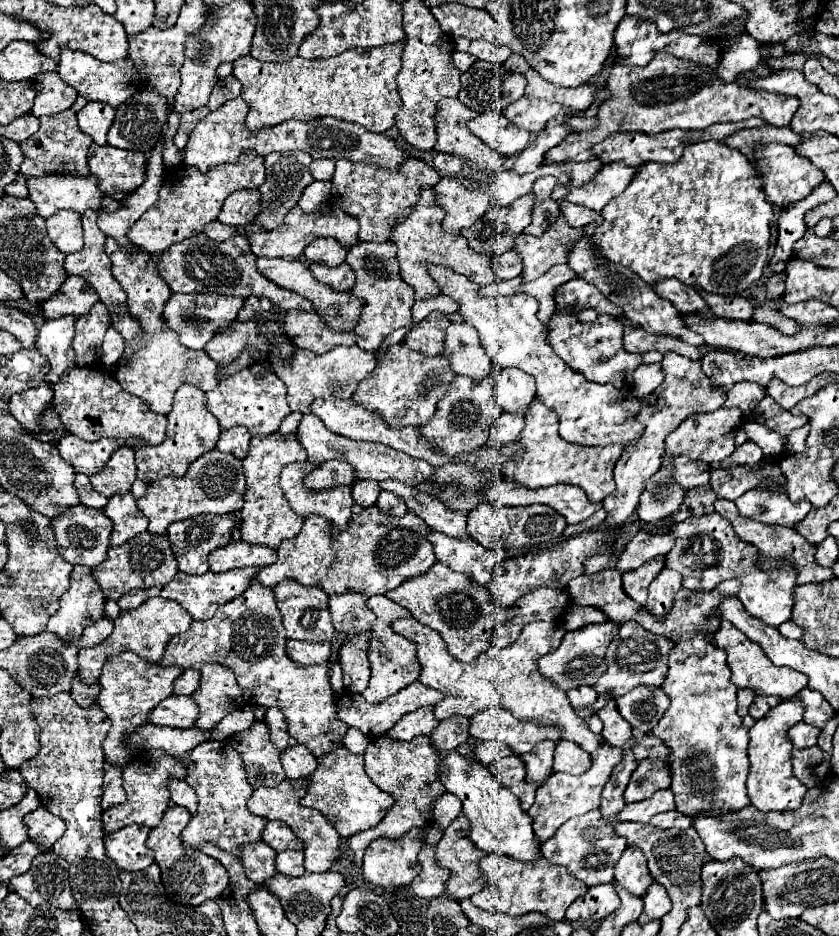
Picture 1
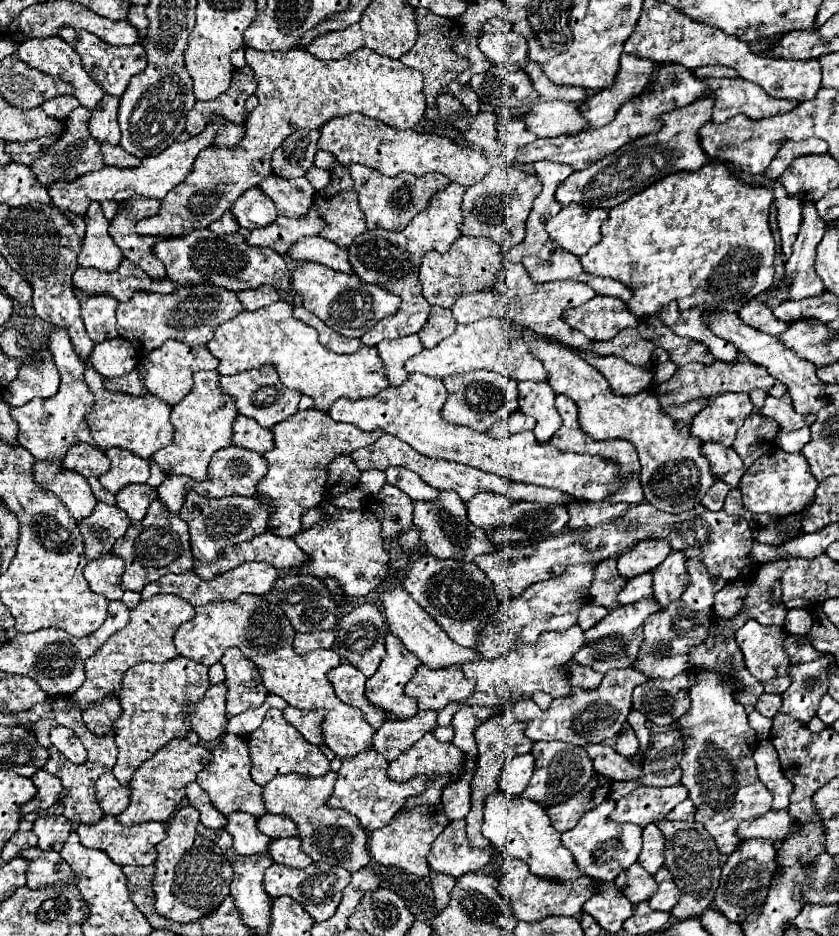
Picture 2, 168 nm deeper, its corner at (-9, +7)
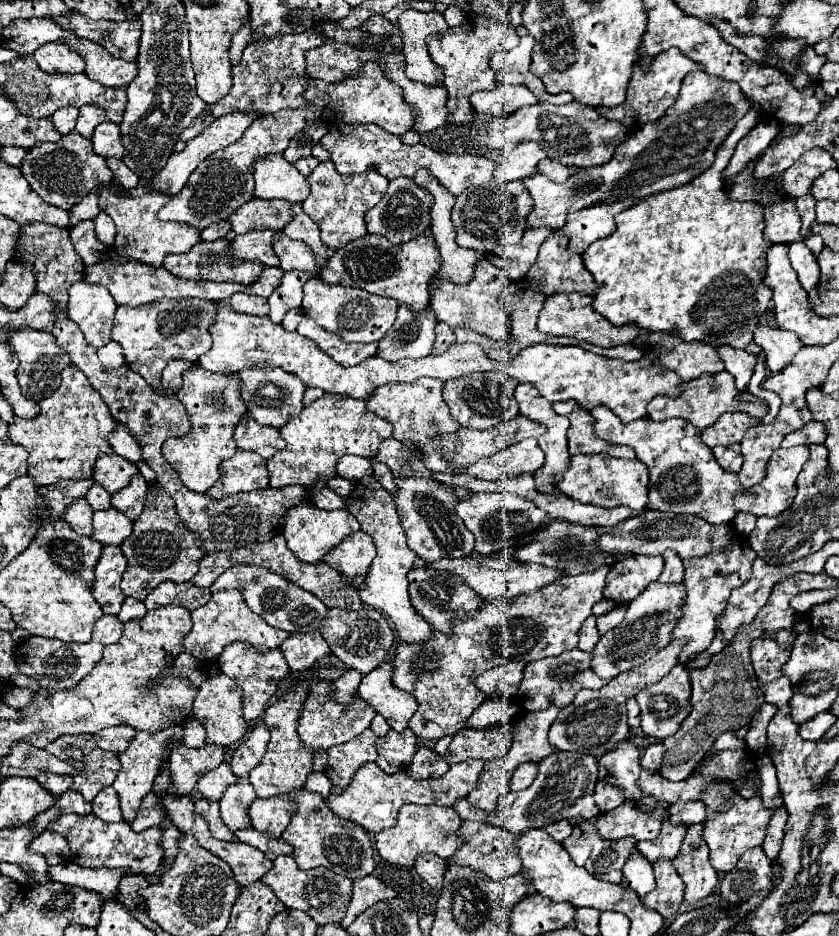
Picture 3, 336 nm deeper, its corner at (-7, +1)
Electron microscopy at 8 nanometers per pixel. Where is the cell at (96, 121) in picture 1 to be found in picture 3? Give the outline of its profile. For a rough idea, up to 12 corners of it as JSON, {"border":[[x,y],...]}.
{"border":[[102,121],[92,135],[94,153],[122,159],[120,127]]}

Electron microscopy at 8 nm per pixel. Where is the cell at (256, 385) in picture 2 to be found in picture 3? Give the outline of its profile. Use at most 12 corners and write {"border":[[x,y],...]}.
{"border":[[242,369],[244,405],[280,429],[304,409],[306,387],[282,369]]}

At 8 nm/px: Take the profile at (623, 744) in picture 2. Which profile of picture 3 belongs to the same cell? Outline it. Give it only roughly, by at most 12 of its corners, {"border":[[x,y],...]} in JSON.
{"border":[[622,741],[598,761],[598,777],[622,787],[626,799],[652,809],[650,799],[636,785],[642,751]]}

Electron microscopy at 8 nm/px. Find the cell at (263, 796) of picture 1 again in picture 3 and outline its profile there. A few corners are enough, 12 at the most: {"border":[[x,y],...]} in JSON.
{"border":[[320,793],[288,797],[282,833],[300,869],[374,871],[368,833],[330,815]]}

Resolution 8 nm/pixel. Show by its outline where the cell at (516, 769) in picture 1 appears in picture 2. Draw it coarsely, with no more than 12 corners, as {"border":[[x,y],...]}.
{"border":[[514,757],[502,767],[500,789],[510,797],[526,789],[534,757]]}

